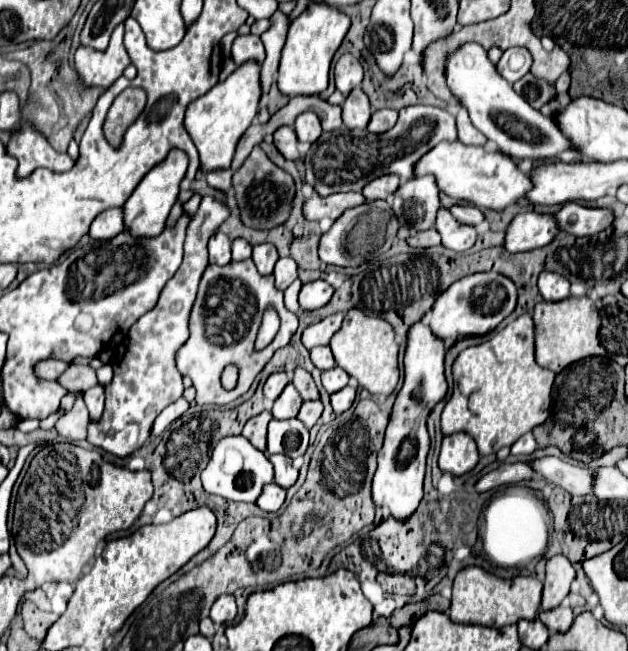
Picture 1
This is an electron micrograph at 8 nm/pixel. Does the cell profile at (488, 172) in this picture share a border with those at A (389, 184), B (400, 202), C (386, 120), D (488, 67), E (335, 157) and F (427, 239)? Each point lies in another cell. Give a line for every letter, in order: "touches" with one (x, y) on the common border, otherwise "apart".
A: apart
B: touches (433, 176)
C: apart
D: touches (504, 153)
E: touches (428, 151)
F: apart

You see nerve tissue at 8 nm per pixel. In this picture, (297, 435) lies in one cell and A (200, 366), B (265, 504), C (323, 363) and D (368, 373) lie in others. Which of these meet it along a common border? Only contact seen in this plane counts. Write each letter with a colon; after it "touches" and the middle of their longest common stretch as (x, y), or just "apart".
A: apart
B: apart
C: apart
D: apart

